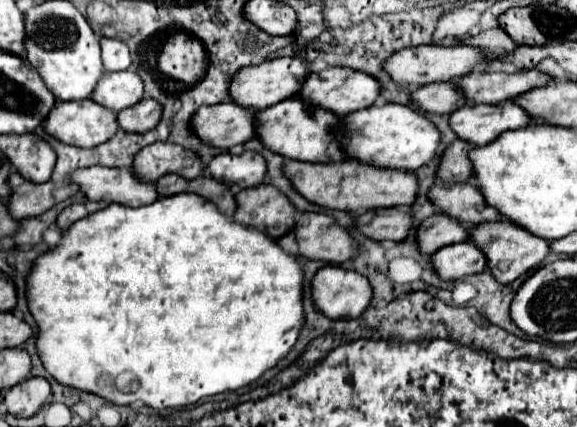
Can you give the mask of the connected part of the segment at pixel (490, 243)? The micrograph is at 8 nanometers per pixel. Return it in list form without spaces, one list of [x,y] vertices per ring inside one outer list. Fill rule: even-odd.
[[[508,219],[476,225],[472,229],[470,239],[486,253],[488,269],[492,271],[496,281],[500,281],[504,285],[512,283],[514,279],[518,279],[522,275],[526,275],[530,269],[538,267],[546,259],[546,255],[550,255],[550,241],[532,235],[530,231],[526,231],[524,227],[518,227],[516,223],[512,223]]]

